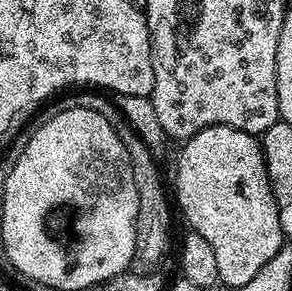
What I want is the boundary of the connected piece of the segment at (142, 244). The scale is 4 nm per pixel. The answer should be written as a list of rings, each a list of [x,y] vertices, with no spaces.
[[[75,92],[66,93],[65,96],[69,102],[85,102],[83,108],[99,112],[99,116],[103,116],[103,120],[107,120],[107,124],[111,124],[111,128],[115,128],[115,136],[119,136],[119,140],[123,140],[123,148],[127,148],[127,156],[131,164],[131,172],[135,180],[135,192],[139,196],[139,212],[137,213],[137,243],[135,244],[135,252],[133,253],[133,262],[141,265],[141,268],[153,268],[158,265],[157,261],[165,254],[165,249],[169,246],[169,202],[171,206],[171,198],[165,195],[165,182],[161,179],[161,170],[157,167],[158,159],[147,148],[147,144],[143,144],[143,140],[135,132],[135,128],[131,128],[129,121],[123,116],[120,108],[113,110],[116,101],[101,102],[104,93],[99,92],[95,98],[79,98]]]

